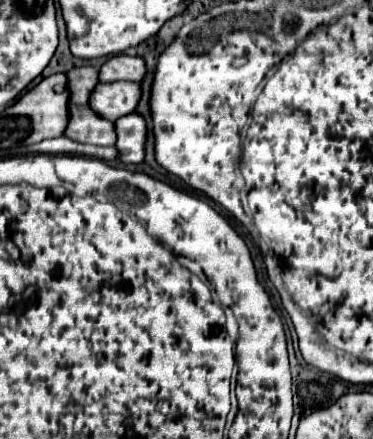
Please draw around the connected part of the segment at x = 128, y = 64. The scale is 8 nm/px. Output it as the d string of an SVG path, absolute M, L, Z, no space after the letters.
M115 55L109 57L101 67L101 81L143 81L147 75L147 65L141 57Z

